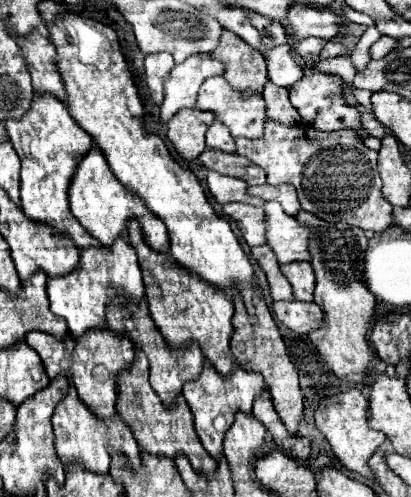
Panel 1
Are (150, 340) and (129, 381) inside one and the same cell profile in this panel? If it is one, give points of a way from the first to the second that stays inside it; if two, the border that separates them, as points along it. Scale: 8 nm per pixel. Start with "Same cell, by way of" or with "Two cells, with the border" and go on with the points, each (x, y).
Two cells, with the border (136, 348), (140, 349), (148, 357), (149, 381), (152, 385), (153, 391), (156, 391), (156, 394), (161, 398), (161, 403), (163, 403)

